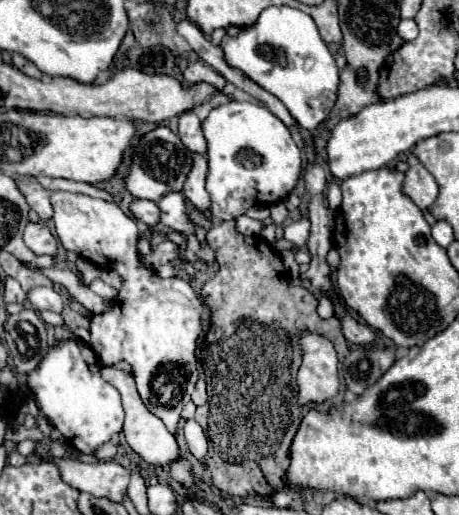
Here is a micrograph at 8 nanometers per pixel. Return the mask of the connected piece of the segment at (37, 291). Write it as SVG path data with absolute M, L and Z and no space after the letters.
M35 287L35 289L27 291L27 299L35 311L47 309L47 311L61 313L61 309L63 309L63 301L53 287Z

